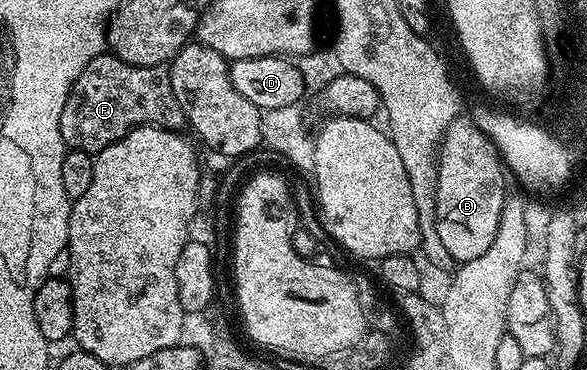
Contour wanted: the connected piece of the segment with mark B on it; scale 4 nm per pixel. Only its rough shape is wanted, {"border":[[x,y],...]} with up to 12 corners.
{"border":[[468,118],[436,157],[436,234],[459,265],[488,250],[504,165]]}

